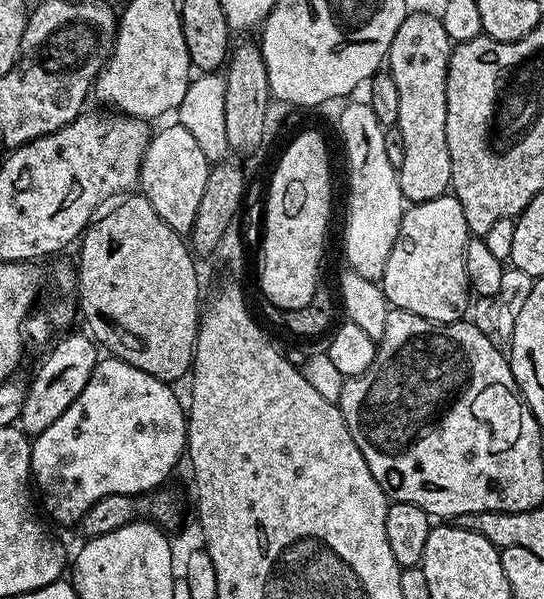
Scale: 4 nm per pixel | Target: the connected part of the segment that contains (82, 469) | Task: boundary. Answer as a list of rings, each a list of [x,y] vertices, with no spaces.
[[[117,358],[99,359],[97,366],[92,370],[92,378],[88,378],[88,386],[84,386],[84,390],[80,390],[80,398],[76,398],[76,402],[72,402],[72,406],[68,406],[68,410],[64,410],[64,414],[60,414],[60,418],[56,418],[56,422],[52,422],[52,426],[48,426],[48,430],[33,437],[30,445],[32,484],[37,495],[38,492],[42,495],[42,500],[46,503],[46,508],[50,511],[52,519],[59,520],[62,524],[77,525],[84,518],[84,514],[88,514],[88,510],[92,510],[92,506],[96,506],[96,502],[100,502],[100,498],[108,498],[112,494],[140,496],[161,489],[165,485],[162,483],[169,478],[170,471],[177,466],[181,456],[183,459],[186,452],[186,425],[188,423],[183,401],[181,404],[177,394],[170,388],[173,387],[167,381],[152,378],[152,374],[144,374],[144,370],[136,370],[136,366],[132,366],[128,362]]]

